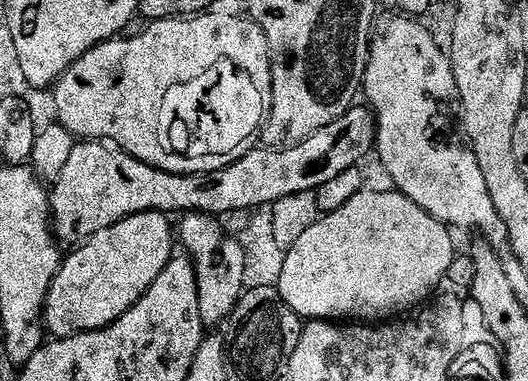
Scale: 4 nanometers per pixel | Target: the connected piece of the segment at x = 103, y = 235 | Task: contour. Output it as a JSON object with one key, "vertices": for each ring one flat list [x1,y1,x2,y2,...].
{"vertices":[[157,210,142,212,130,216,126,220,118,220,110,228,102,228,102,232,94,232,94,236,84,239,75,247,72,255,65,257,60,263,60,270,54,276,54,280,48,289,48,295,44,301,44,313,42,325,53,339,69,338,71,334,85,334,91,330,101,330,118,316,122,316,134,304,138,304,140,297,162,276,166,264,172,261,174,251,174,226,170,223,169,215,159,214]]}

